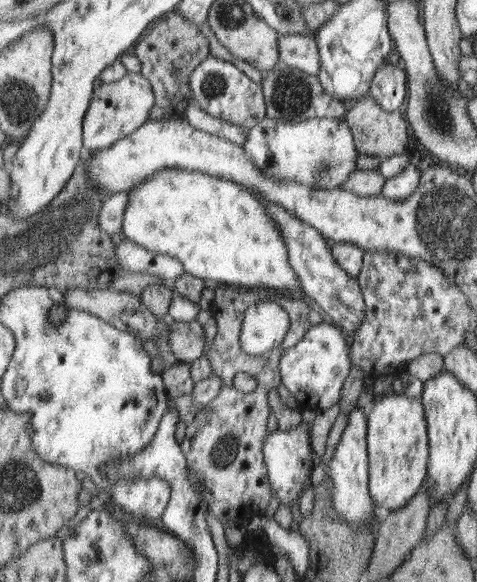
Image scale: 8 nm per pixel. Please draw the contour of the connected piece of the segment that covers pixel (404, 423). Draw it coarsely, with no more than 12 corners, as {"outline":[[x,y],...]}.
{"outline":[[392,393],[367,417],[368,490],[403,507],[427,476],[420,399]]}

